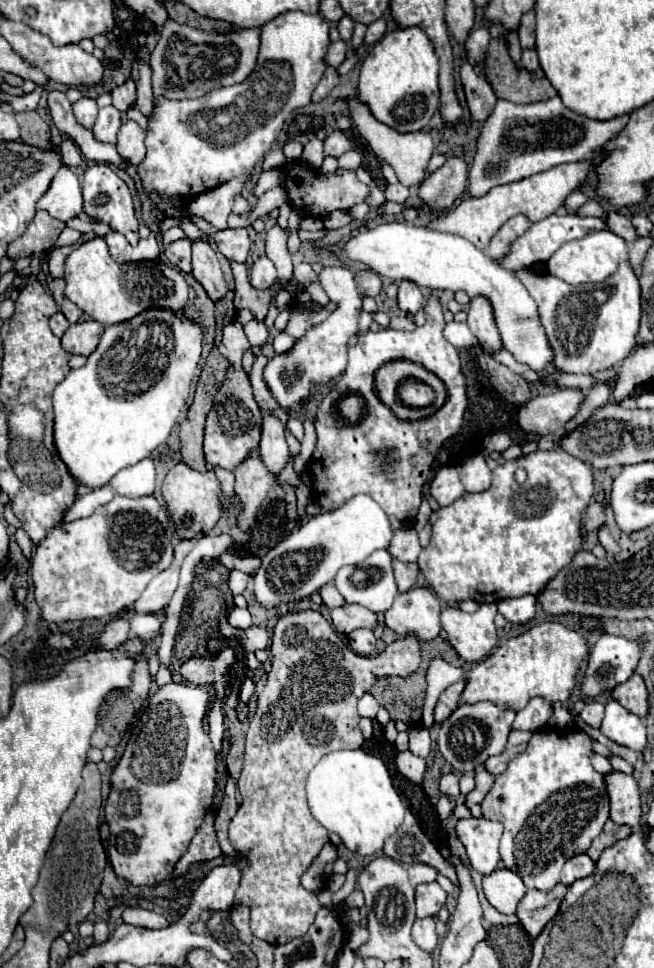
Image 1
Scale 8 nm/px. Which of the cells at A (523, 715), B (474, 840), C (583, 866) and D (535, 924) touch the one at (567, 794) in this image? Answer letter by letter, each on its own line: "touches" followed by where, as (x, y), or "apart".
A: touches (541, 730)
B: touches (501, 835)
C: touches (567, 860)
D: touches (543, 890)

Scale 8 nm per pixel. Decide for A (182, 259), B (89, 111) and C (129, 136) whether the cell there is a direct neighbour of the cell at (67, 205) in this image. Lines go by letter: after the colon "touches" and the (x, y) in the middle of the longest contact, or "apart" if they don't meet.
A: apart
B: apart
C: apart

